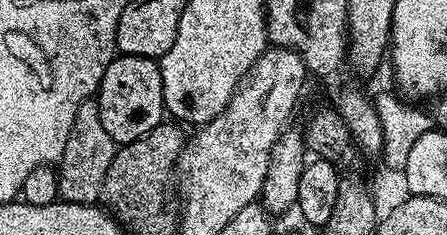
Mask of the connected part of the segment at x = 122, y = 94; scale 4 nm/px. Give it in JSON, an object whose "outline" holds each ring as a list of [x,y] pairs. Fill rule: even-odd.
{"outline":[[[119,54],[105,68],[105,76],[97,91],[101,124],[117,144],[132,142],[158,128],[164,121],[163,85],[158,61],[145,56]]]}

